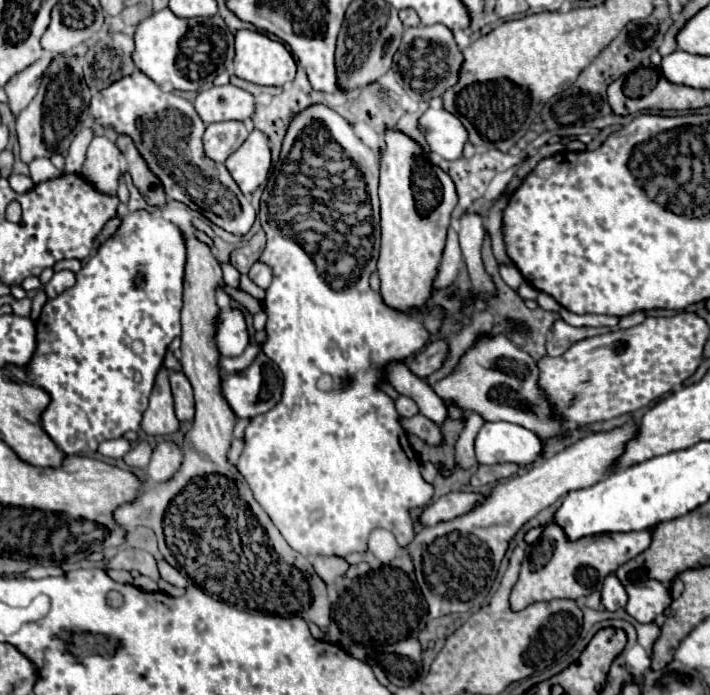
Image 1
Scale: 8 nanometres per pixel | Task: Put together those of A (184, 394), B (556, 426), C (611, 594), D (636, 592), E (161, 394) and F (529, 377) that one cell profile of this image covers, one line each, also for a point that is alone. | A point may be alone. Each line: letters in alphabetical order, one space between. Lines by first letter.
A
B F
C
D
E

